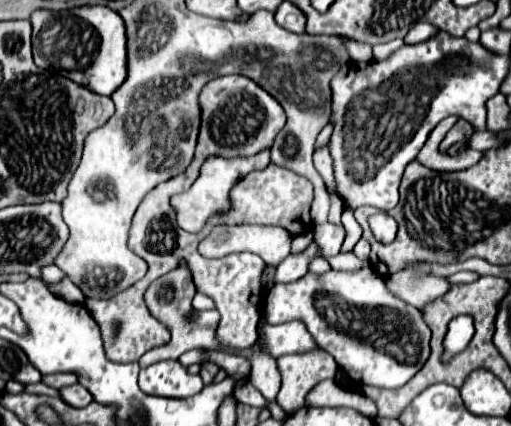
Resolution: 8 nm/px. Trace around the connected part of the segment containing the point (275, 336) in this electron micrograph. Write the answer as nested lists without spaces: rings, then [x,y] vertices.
[[[300,320],[280,326],[266,324],[262,328],[262,344],[264,350],[274,358],[280,358],[284,354],[304,354],[318,348],[318,344],[312,340],[312,336]]]

